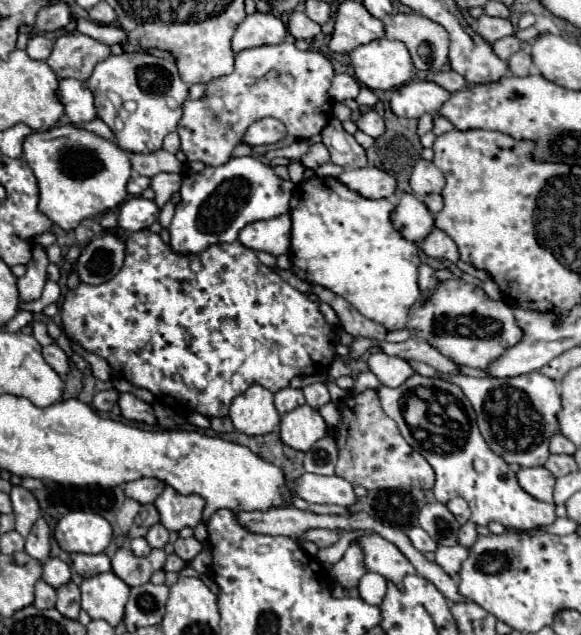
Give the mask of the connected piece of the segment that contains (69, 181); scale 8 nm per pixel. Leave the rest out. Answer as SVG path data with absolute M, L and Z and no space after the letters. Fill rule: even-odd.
M60 125L46 133L30 133L24 141L24 159L28 161L30 169L34 171L40 187L40 201L38 211L42 211L50 221L64 231L72 231L78 227L82 219L96 217L108 209L116 209L126 199L126 183L130 179L130 161L128 153L120 149L114 141L108 141L96 133L90 133L82 127L74 125ZM68 149L74 149L78 157L84 157L82 169L84 173L92 173L92 177L84 177L80 173L80 167L72 165L72 155L64 159L62 171L62 155L68 153ZM98 161L102 167L98 169Z

